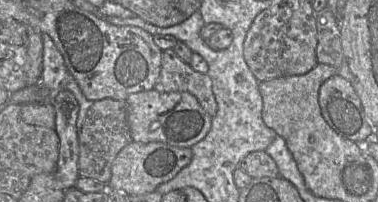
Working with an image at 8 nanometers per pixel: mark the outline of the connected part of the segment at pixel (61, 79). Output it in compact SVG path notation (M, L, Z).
M45 33L41 34L43 41L43 69L39 84L46 87L50 92L66 90L74 95L79 106L76 122L76 127L79 131L87 111L94 101L88 100L83 95L75 79L66 68L64 59L52 39Z

